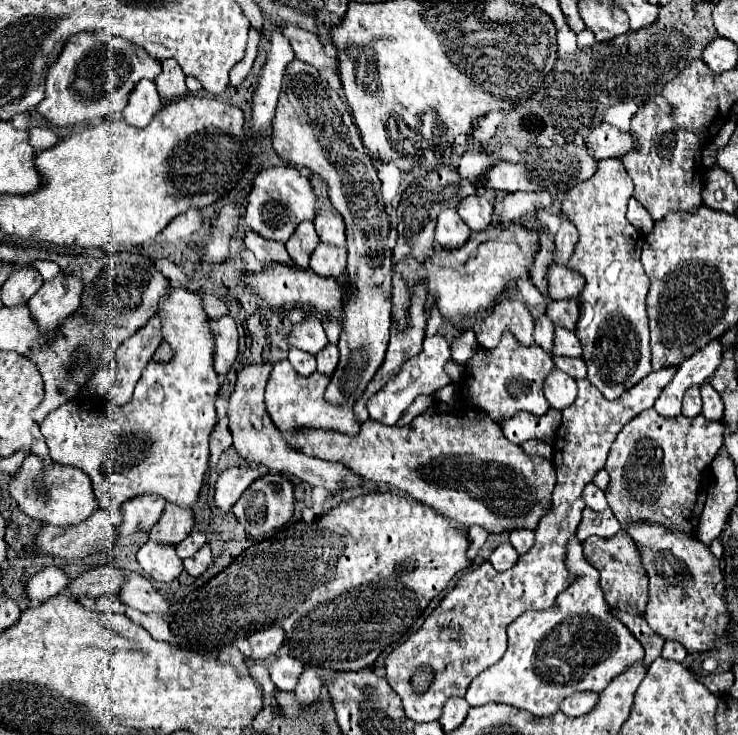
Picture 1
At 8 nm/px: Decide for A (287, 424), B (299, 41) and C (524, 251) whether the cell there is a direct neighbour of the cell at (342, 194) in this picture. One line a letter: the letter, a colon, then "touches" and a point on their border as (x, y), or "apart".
A: touches (331, 402)
B: touches (307, 63)
C: touches (391, 294)

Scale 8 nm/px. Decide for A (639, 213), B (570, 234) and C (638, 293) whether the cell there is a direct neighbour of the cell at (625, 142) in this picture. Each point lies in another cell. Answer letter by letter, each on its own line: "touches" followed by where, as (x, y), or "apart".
A: apart
B: apart
C: touches (608, 158)

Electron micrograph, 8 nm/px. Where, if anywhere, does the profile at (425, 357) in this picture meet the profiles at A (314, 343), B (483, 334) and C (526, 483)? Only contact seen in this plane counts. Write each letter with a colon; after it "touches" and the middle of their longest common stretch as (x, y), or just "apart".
A: apart
B: apart
C: touches (382, 422)

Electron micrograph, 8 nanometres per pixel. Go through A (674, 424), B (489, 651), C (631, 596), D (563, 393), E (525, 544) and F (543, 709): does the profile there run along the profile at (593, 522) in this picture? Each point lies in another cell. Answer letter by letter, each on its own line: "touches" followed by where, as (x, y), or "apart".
A: touches (615, 517)
B: touches (580, 519)
C: touches (600, 536)
D: apart
E: apart
F: touches (578, 540)

